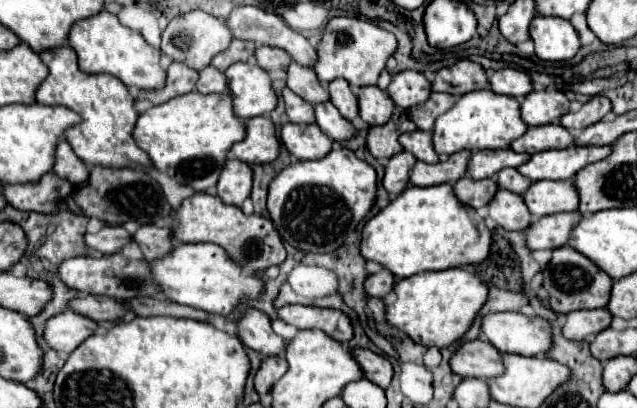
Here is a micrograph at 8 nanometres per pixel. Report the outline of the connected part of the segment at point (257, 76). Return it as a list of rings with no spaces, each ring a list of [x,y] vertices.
[[[236,62],[224,74],[234,96],[234,112],[242,120],[270,114],[276,108],[278,96],[272,88],[272,80],[258,64]]]

